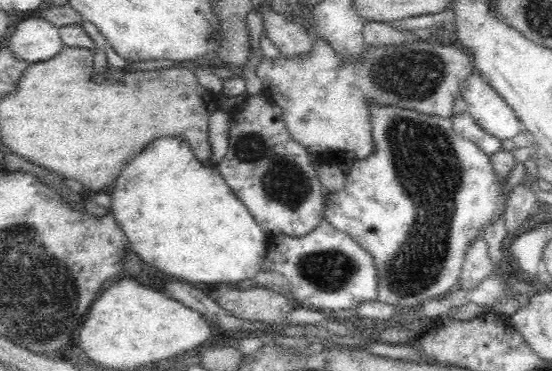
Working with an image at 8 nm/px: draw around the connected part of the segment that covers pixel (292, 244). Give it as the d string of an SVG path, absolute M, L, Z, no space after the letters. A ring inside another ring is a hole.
M325 216L306 235L266 235L266 257L260 272L278 272L292 287L294 298L304 307L322 311L354 310L363 302L377 300L377 267L373 257L351 235L336 229Z

